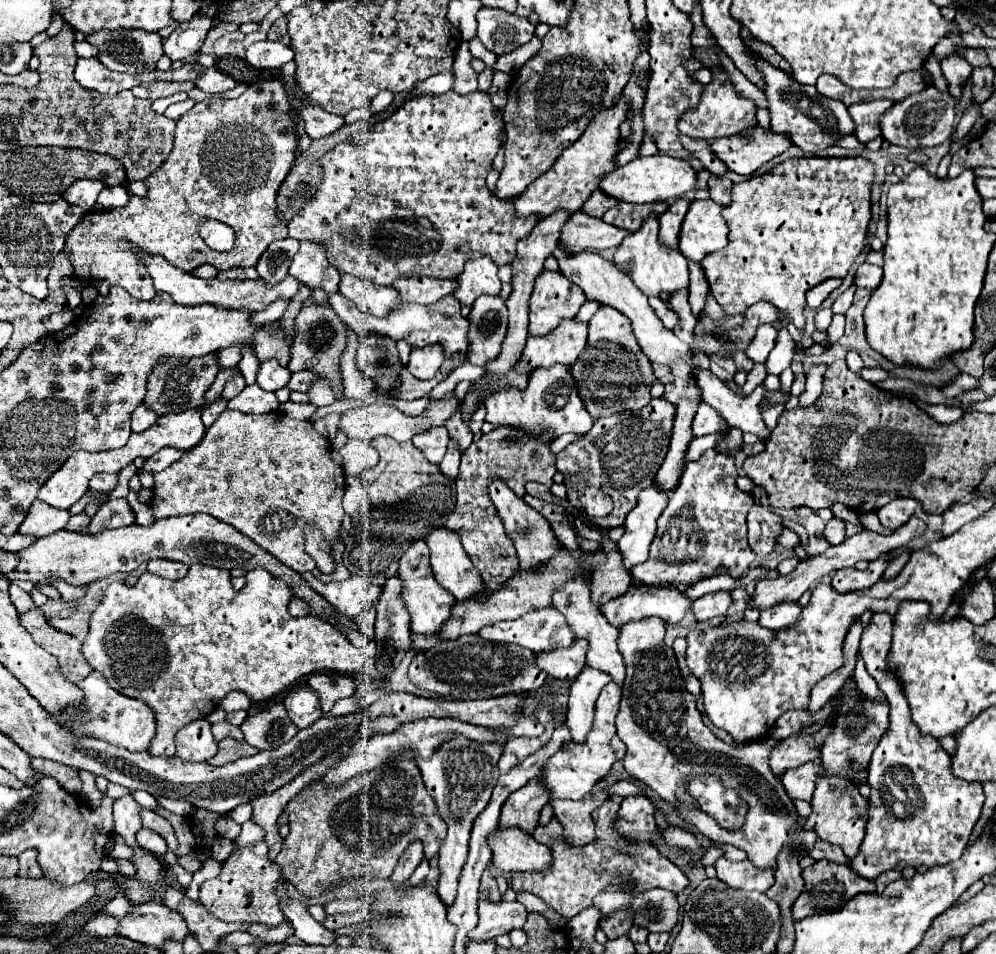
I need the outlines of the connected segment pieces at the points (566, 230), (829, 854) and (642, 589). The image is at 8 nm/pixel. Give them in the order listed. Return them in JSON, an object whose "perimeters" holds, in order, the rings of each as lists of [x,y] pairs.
{"perimeters":[[[[583,212],[571,216],[571,220],[563,226],[559,242],[567,250],[603,250],[603,248],[617,248],[625,236],[631,232],[625,228],[611,226],[601,218],[591,218]]],[[[817,838],[817,842],[815,842],[815,846],[813,846],[813,850],[811,850],[809,856],[815,858],[815,860],[823,860],[823,858],[825,858],[825,860],[829,860],[829,862],[839,862],[839,864],[851,866],[851,860],[847,860],[847,856],[843,854],[843,850],[839,850],[839,846],[821,842],[819,838]]],[[[633,582],[631,588],[617,600],[607,602],[601,612],[613,626],[623,626],[629,620],[659,616],[665,622],[679,624],[693,600],[677,588],[653,588]]]]}

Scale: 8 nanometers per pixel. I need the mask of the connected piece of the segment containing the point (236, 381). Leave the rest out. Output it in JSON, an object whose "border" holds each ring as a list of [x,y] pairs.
{"border":[[[235,376],[233,380],[229,380],[227,382],[227,386],[225,386],[225,390],[223,390],[223,398],[225,400],[231,400],[231,398],[235,398],[235,396],[239,396],[241,394],[241,390],[245,388],[245,380],[241,378],[241,376]]]}

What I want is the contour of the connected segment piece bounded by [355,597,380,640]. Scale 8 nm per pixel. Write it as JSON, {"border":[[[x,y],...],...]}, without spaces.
{"border":[[[380,597],[376,599],[374,604],[359,616],[356,617],[355,620],[357,620],[357,626],[359,626],[359,632],[366,637],[369,640],[374,639],[374,623],[375,623],[375,617],[376,617],[376,606],[379,602]]]}

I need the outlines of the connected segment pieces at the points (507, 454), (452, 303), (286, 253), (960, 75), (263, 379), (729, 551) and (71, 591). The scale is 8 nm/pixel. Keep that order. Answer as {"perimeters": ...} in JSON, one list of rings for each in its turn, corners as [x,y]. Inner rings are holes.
{"perimeters":[[[[499,426],[473,442],[461,458],[457,476],[457,504],[445,526],[459,532],[461,544],[475,568],[481,572],[487,590],[497,590],[519,568],[515,546],[511,546],[511,540],[507,540],[497,510],[487,496],[487,484],[493,478],[501,478],[517,496],[525,494],[525,484],[529,480],[553,486],[553,474],[557,472],[555,454],[551,452],[553,440],[555,438],[551,438],[547,432],[543,432],[543,438],[531,438],[531,434],[515,430],[515,426]]],[[[335,292],[329,298],[329,306],[335,310],[335,314],[339,314],[339,318],[343,318],[343,322],[353,328],[359,336],[359,340],[363,340],[363,336],[367,336],[369,332],[377,332],[383,336],[389,336],[393,340],[407,340],[413,348],[425,346],[425,344],[435,344],[441,342],[445,346],[445,354],[451,356],[453,352],[467,352],[467,318],[461,316],[459,312],[459,302],[453,296],[445,296],[439,302],[431,304],[431,306],[417,306],[417,304],[399,304],[397,310],[393,310],[389,316],[385,318],[375,318],[371,314],[361,312],[349,298],[343,298],[343,294]]],[[[293,238],[275,240],[269,244],[269,248],[263,252],[263,256],[257,262],[257,272],[267,284],[277,284],[287,276],[289,262],[299,250],[299,242]]],[[[949,54],[941,60],[941,70],[945,80],[949,82],[949,92],[953,96],[961,96],[963,86],[967,84],[967,78],[971,74],[971,64],[961,54]]],[[[271,358],[269,362],[261,362],[259,374],[257,374],[257,384],[263,390],[275,392],[275,390],[283,388],[289,382],[289,376],[291,376],[291,372],[287,368],[283,368],[283,366],[279,366],[279,362],[275,362]]],[[[707,450],[707,454],[685,468],[679,486],[669,494],[669,504],[657,522],[659,526],[647,562],[631,570],[633,580],[641,584],[671,582],[693,588],[699,580],[717,574],[727,574],[737,580],[743,578],[755,558],[755,552],[747,544],[747,514],[755,504],[753,494],[737,488],[733,458],[717,450]],[[677,544],[679,550],[695,544],[695,556],[691,552],[685,560],[677,560]]],[[[56,579],[51,585],[57,589],[57,591],[62,595],[62,598],[69,601],[78,600],[85,596],[87,592],[87,586],[75,587],[59,579]]]]}

